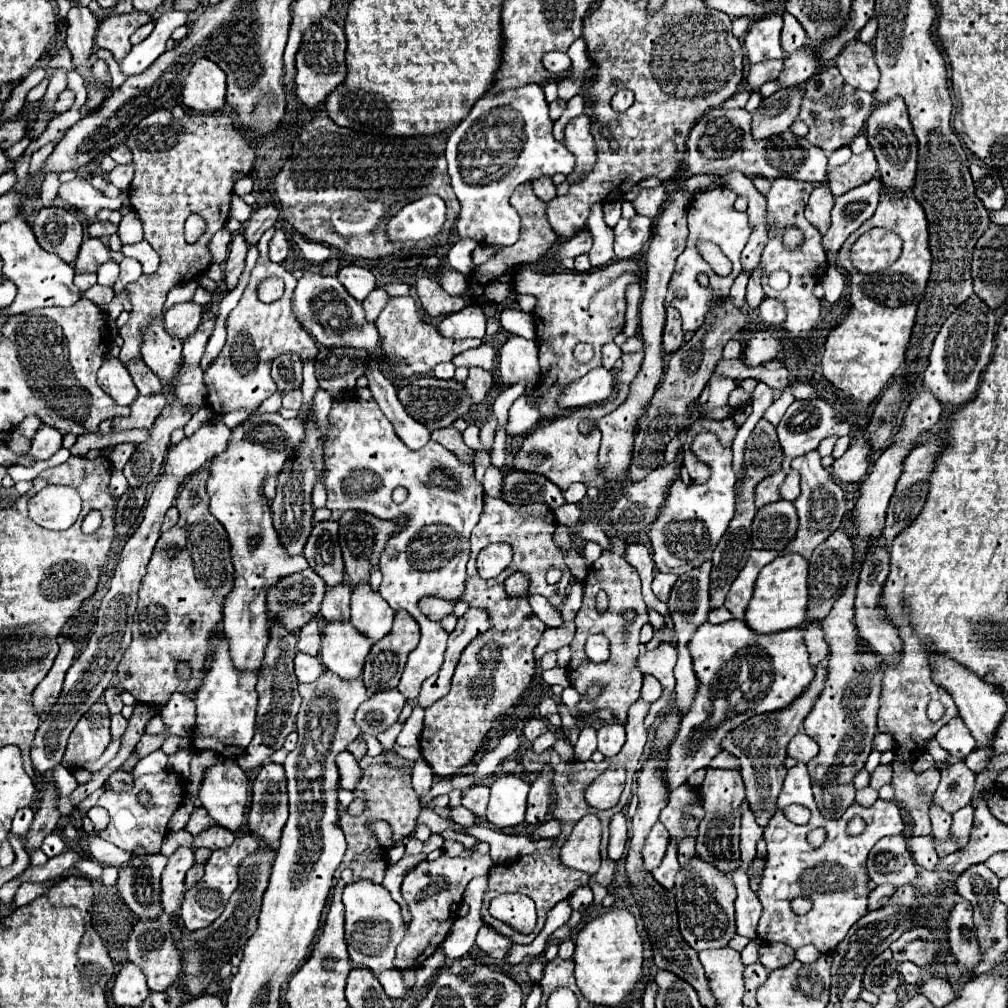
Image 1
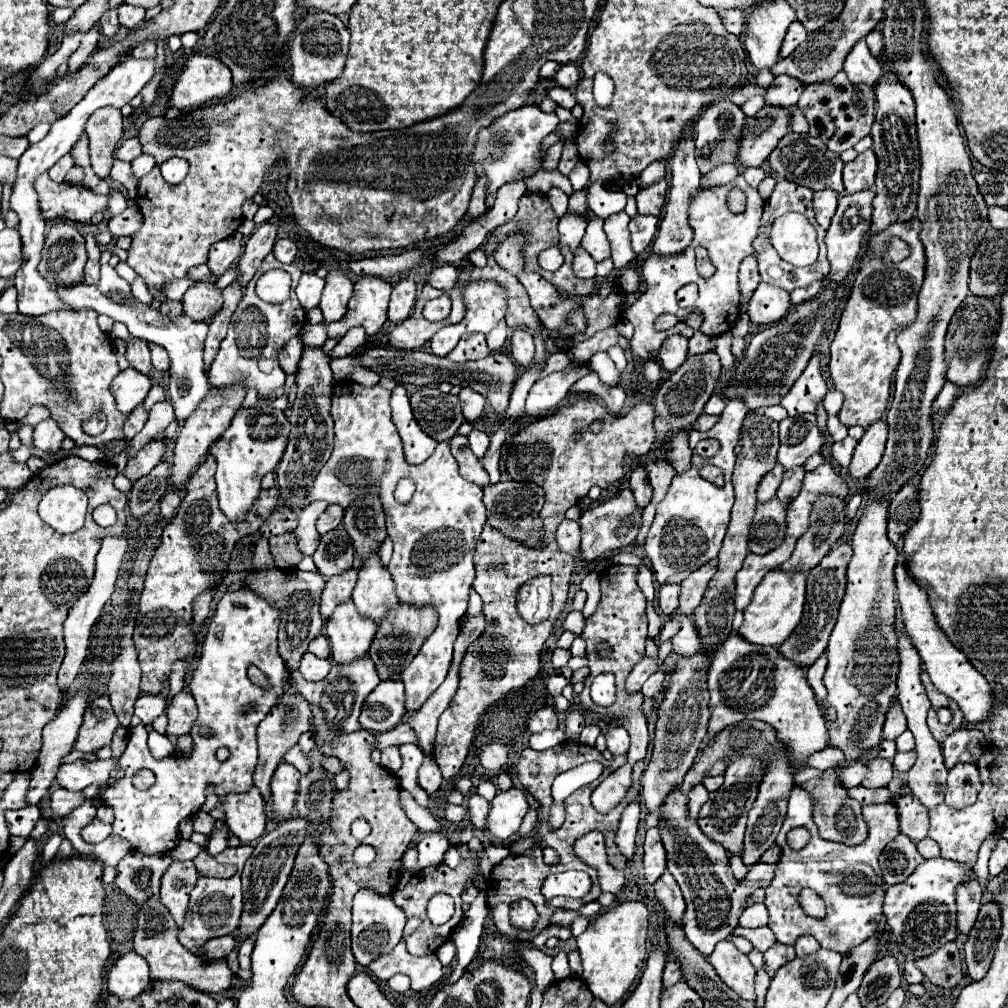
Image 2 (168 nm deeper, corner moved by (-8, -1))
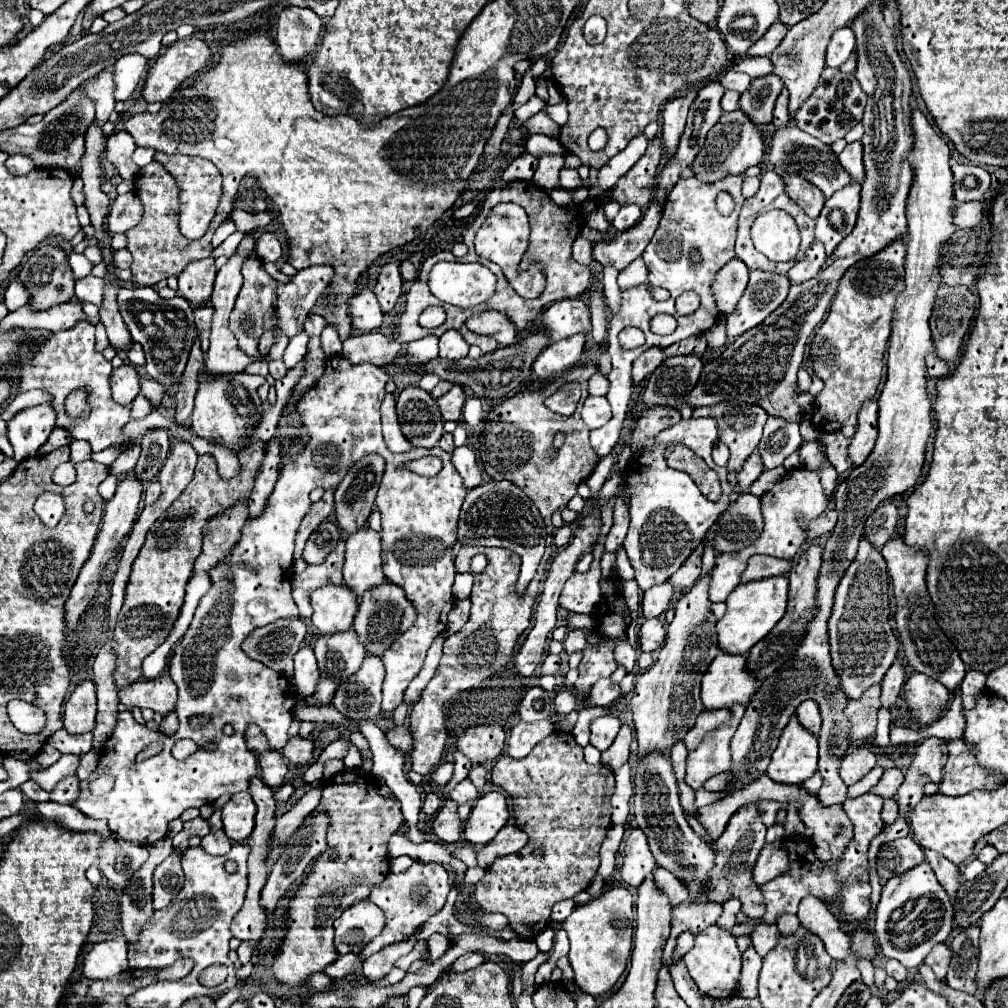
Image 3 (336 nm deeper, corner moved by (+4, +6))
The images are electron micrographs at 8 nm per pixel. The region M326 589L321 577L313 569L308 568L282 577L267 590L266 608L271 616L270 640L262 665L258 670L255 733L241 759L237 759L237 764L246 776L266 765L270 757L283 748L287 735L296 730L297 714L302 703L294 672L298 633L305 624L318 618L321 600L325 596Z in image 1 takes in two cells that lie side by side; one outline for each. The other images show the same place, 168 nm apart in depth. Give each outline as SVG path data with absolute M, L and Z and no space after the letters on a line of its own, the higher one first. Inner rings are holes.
M311 568L282 577L267 590L266 608L268 614L272 620L277 620L289 633L298 635L305 624L318 618L321 600L325 596L326 589L325 582Z
M270 620L270 640L258 670L258 707L256 709L255 733L247 750L237 759L237 764L245 772L251 775L258 768L266 765L270 757L283 748L287 735L296 730L297 714L302 703L298 691L298 681L294 672L294 658L297 652L298 635L289 633L277 620Z

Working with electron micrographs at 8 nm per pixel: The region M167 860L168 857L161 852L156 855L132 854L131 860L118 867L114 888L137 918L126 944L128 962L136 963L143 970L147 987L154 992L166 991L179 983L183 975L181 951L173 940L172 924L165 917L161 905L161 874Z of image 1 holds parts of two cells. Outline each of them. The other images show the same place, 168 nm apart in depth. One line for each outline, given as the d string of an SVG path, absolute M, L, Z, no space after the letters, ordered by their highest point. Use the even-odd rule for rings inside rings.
M159 852L156 855L135 855L125 865L118 867L118 879L115 891L121 894L123 902L128 905L137 919L162 918L165 917L161 905L161 874L165 869L168 857Z
M167 917L137 919L130 931L126 951L128 962L136 963L146 978L150 991L162 992L179 983L183 975L182 955L173 940L172 924Z

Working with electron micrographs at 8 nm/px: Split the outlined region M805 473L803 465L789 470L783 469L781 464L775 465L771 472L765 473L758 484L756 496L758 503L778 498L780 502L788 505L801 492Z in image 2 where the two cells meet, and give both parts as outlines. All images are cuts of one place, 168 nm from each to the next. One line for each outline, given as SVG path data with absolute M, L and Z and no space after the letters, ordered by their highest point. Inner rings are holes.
M781 464L775 465L775 468L771 469L771 472L765 473L763 479L757 487L757 500L758 503L765 503L776 498L777 489L781 481L783 481L783 474L785 469L782 468Z
M803 465L785 470L783 481L781 481L779 489L777 489L776 498L786 505L788 505L790 501L793 501L794 497L801 492L805 473L806 471Z

